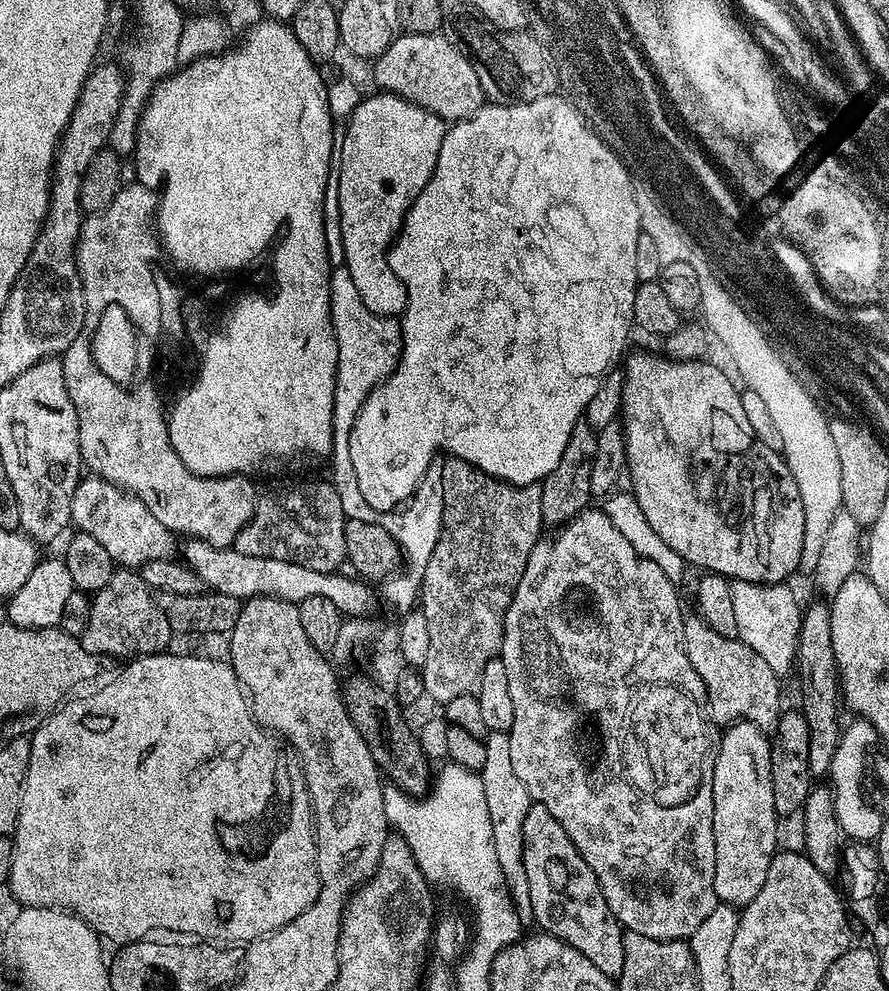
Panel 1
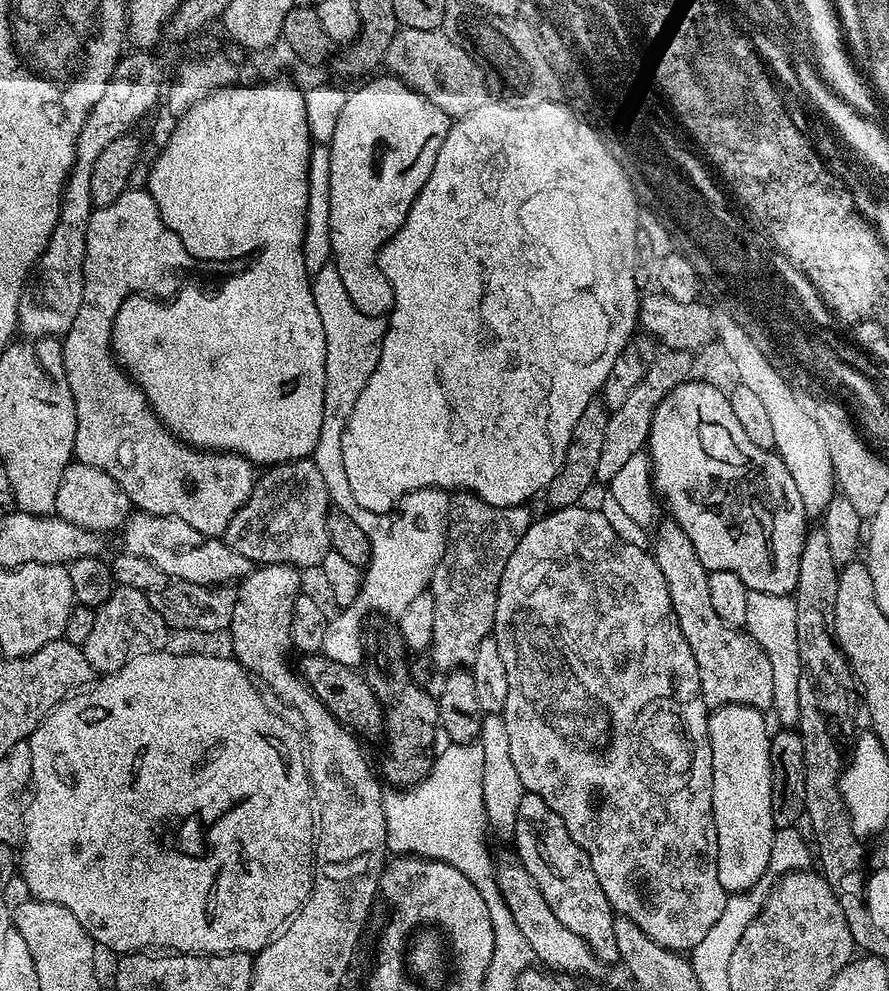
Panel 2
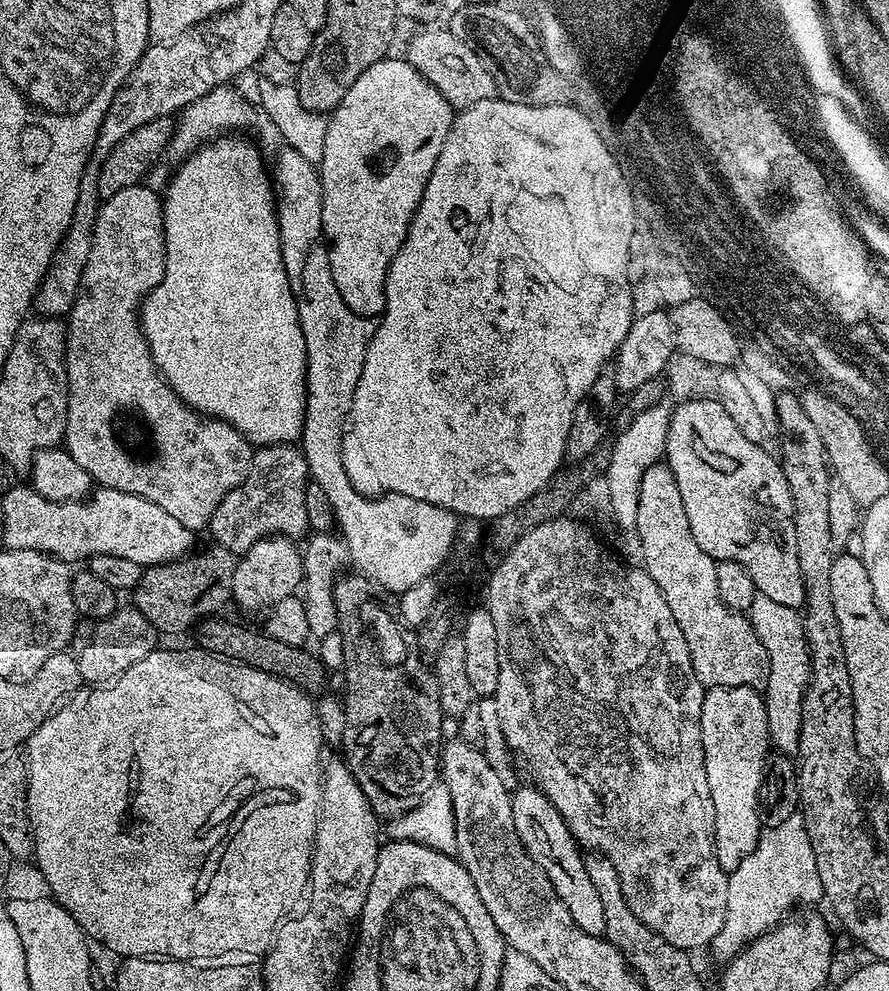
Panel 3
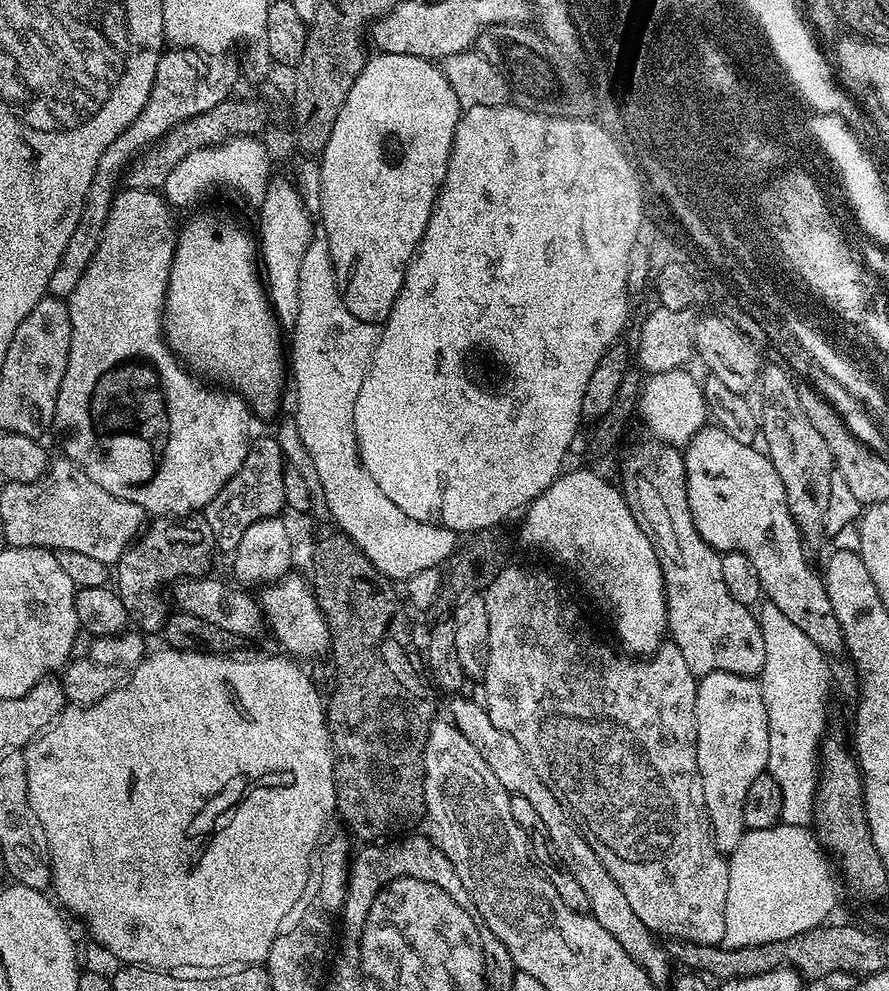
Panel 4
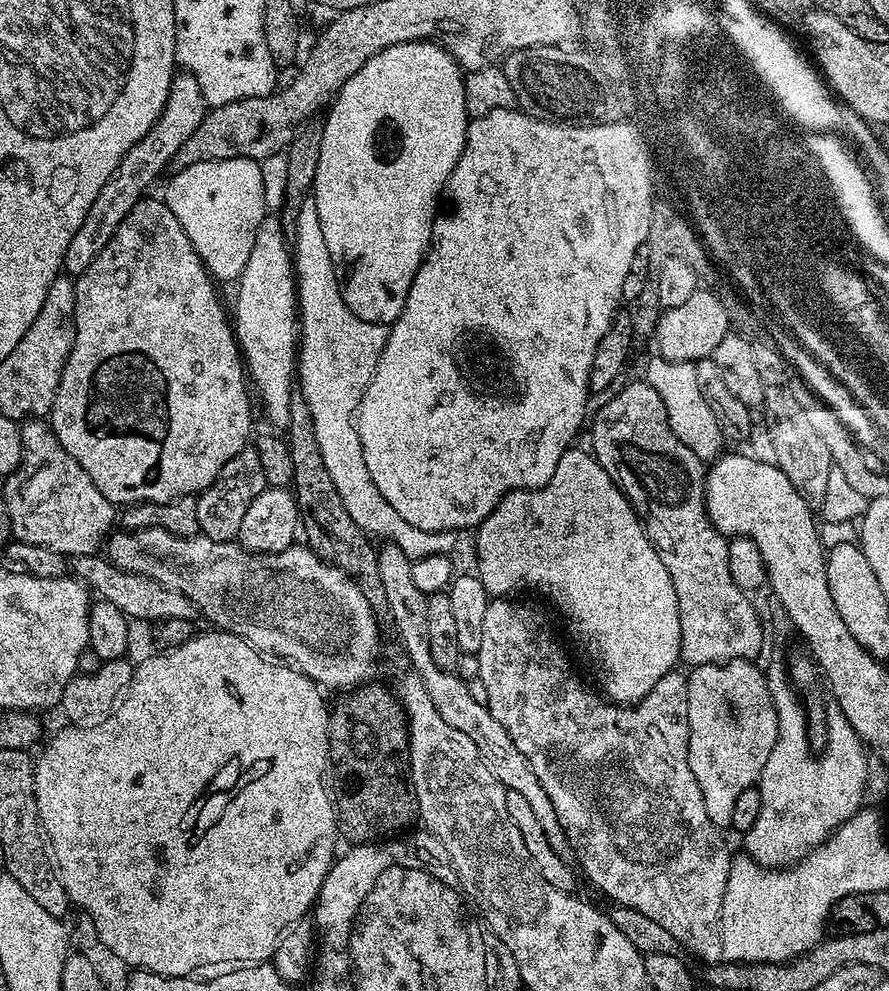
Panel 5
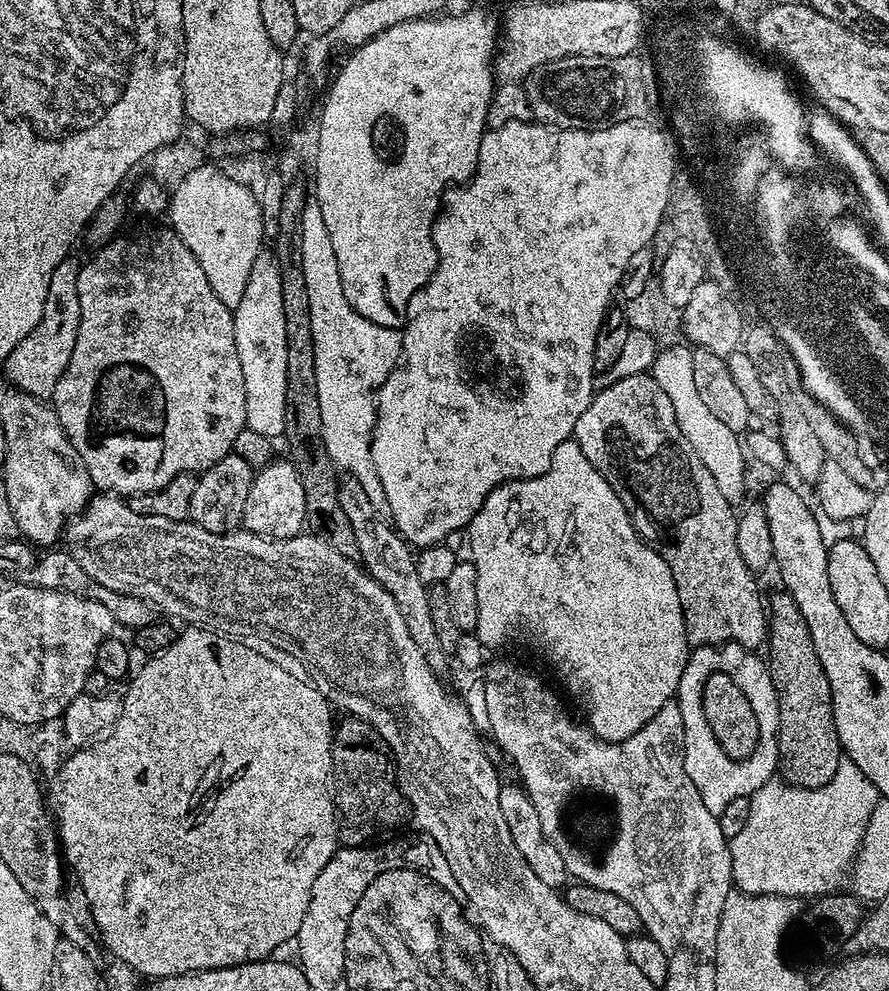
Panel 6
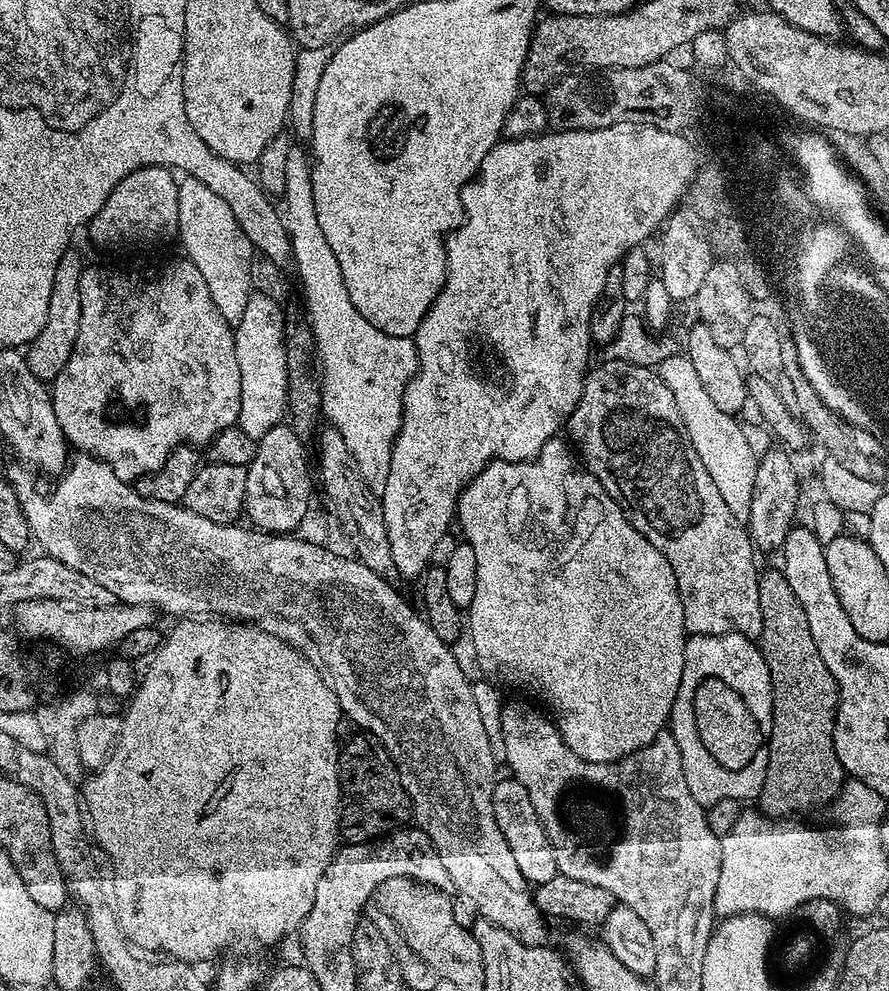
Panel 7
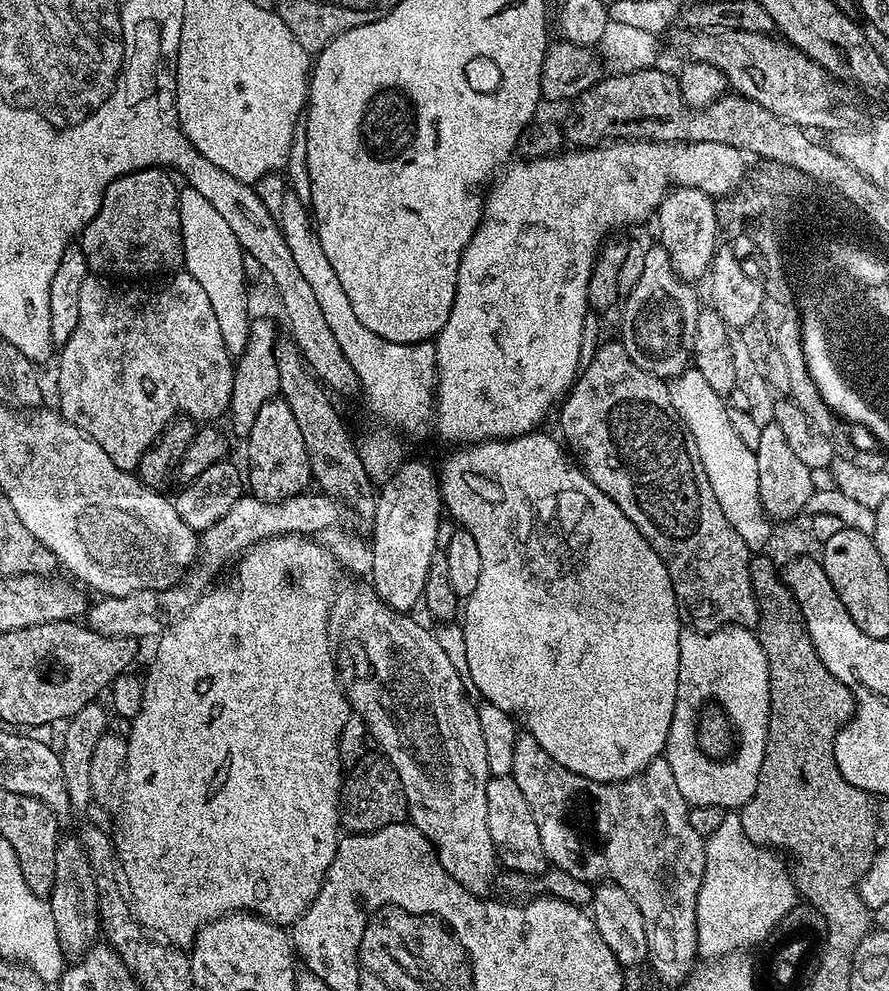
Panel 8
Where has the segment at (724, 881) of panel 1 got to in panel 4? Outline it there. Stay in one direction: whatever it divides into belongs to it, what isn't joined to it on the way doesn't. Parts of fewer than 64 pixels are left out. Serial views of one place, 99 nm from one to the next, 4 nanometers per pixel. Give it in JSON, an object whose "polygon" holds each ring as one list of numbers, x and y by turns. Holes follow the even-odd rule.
{"polygon":[[711,672,699,677,694,698,694,718,698,774,702,778,702,794,706,798,706,810,712,823,714,846,719,852,730,854,738,846,738,842,742,842,746,831,742,822,746,790,750,790,754,778,765,775,768,767,768,719,759,679,729,672]]}

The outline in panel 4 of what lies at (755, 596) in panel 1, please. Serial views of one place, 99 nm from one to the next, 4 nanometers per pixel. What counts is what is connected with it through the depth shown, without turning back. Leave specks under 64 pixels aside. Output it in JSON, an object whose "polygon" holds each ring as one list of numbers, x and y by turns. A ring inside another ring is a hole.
{"polygon":[[765,599,758,608,758,619,760,621,760,629,762,630,762,643,766,645,766,662,762,666,758,677,760,689,762,690,762,702,766,706,766,718,768,719,768,767,767,775,774,778,774,782,778,782,778,790,782,790,782,814,781,821,785,824,793,824,794,826,808,826,813,823,813,812,816,802,816,787,818,773,821,770,821,743,825,739,824,727,828,724,828,695,832,692,832,668,827,664,826,654,818,646,814,646,814,642,810,638,810,634,805,634,795,624,790,622,790,618,786,618,786,614,782,614,782,610,778,610,778,606,774,606,774,602]]}

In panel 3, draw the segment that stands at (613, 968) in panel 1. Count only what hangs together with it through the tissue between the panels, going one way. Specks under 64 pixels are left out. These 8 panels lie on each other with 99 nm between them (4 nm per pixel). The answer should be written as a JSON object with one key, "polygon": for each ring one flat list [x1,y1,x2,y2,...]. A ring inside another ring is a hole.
{"polygon":[[517,787,511,793,514,830,518,830,518,838,530,854,530,858,534,858,534,862,544,871,546,878,550,878,554,894,560,899,562,906,570,910,572,921,582,930,586,930,586,934,603,937,606,918,602,911,602,901,598,899,598,893,590,882,590,874,586,874,581,845,576,843,562,814,558,814,548,797,537,787,531,787]]}

